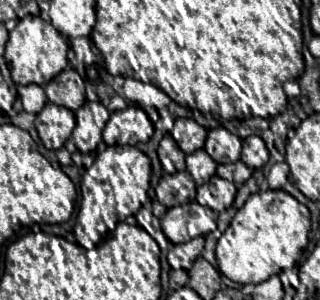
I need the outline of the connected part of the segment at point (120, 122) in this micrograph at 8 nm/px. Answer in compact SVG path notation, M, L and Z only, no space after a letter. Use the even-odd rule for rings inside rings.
M130 105L110 115L104 127L106 145L138 145L146 143L154 133L154 124L148 115L138 107Z

